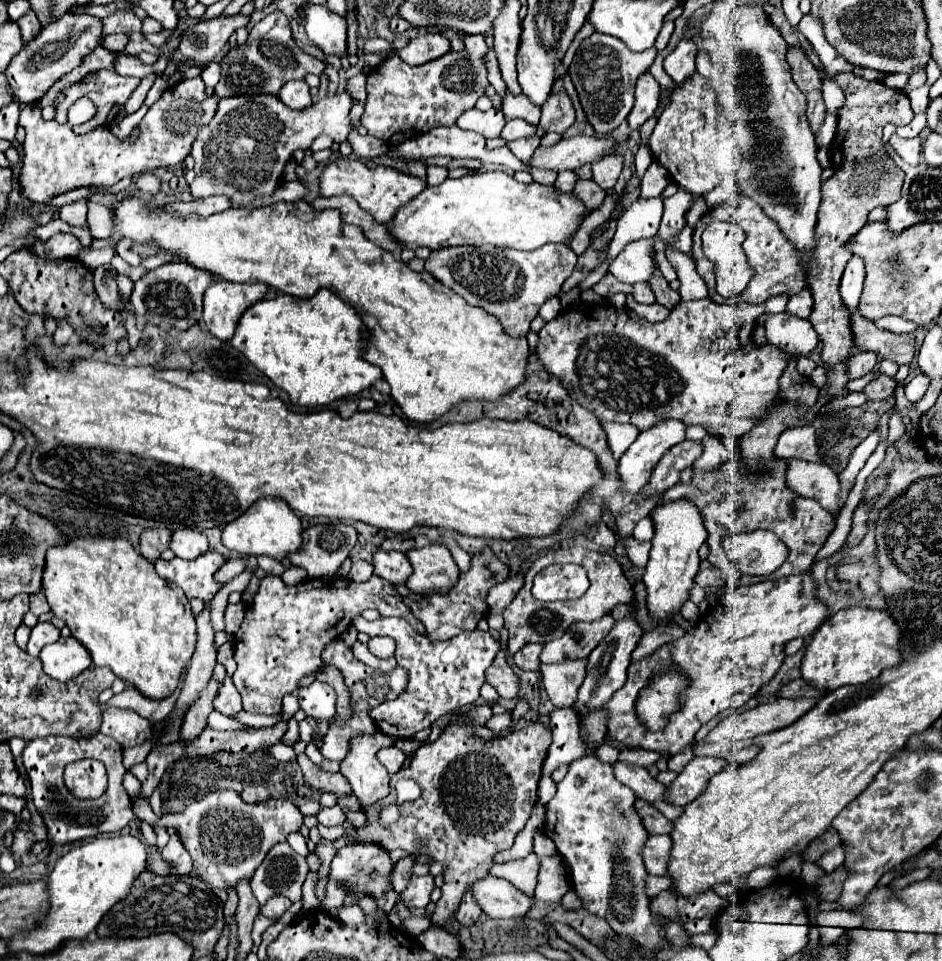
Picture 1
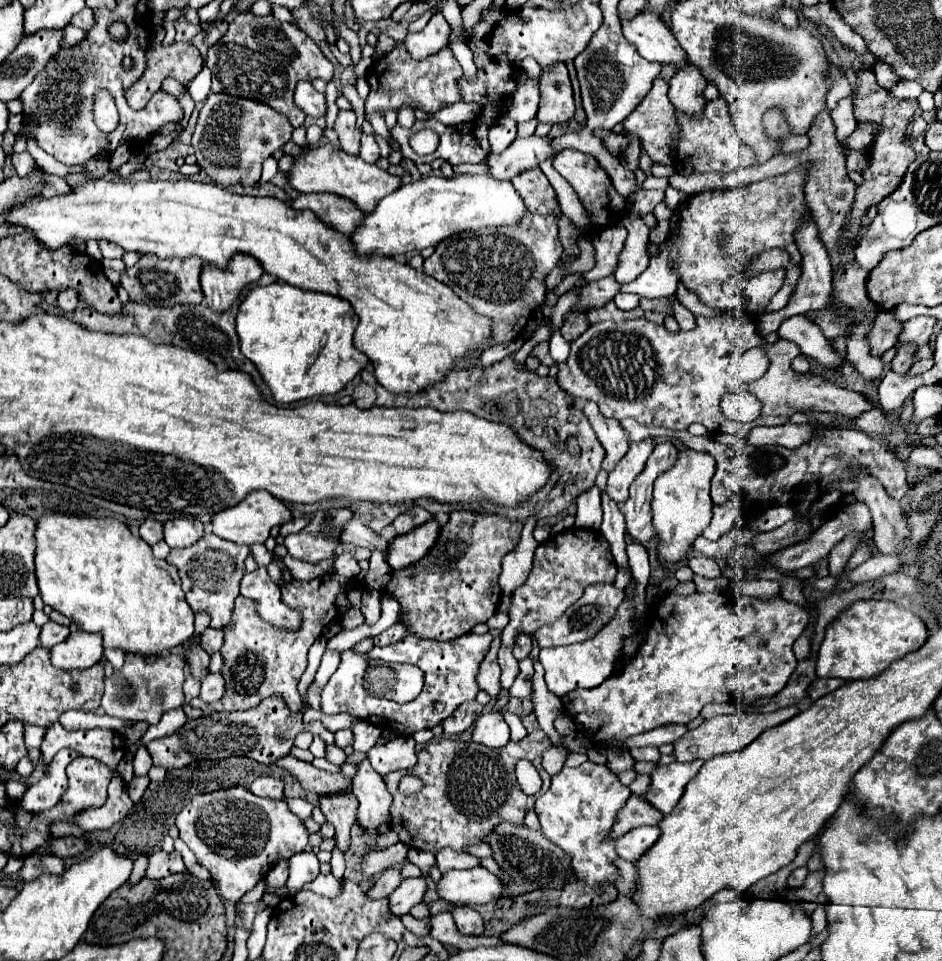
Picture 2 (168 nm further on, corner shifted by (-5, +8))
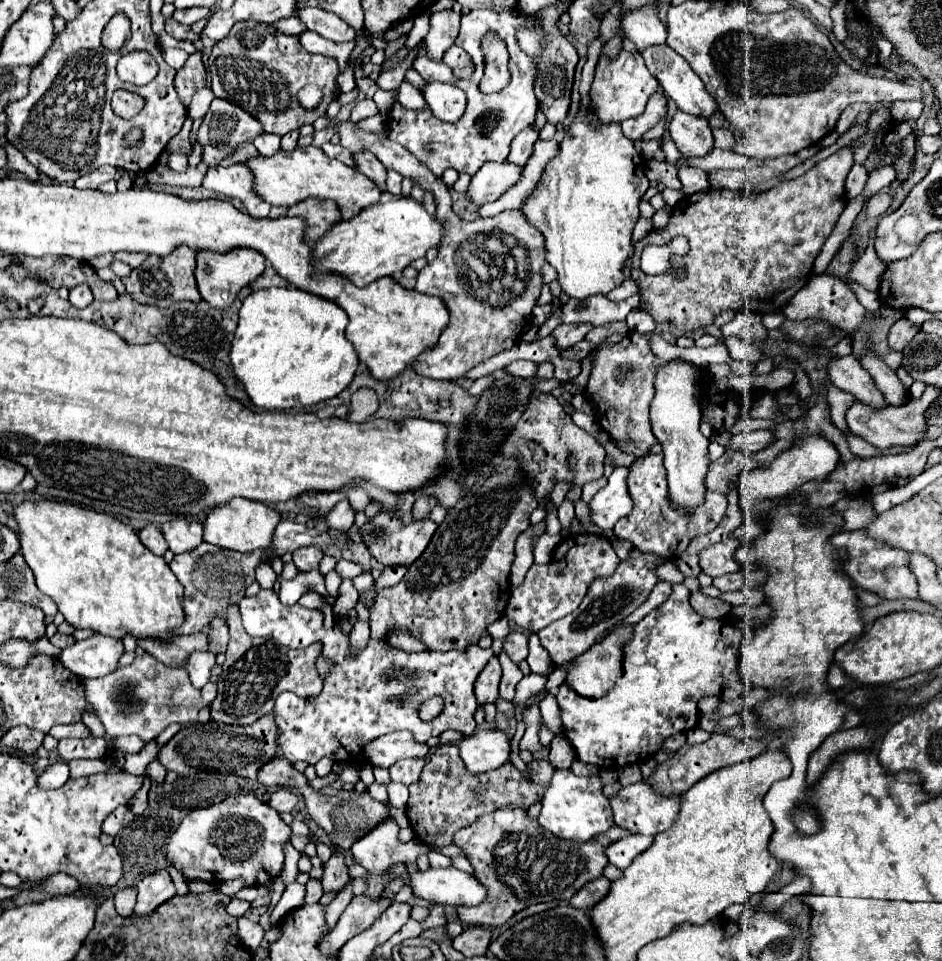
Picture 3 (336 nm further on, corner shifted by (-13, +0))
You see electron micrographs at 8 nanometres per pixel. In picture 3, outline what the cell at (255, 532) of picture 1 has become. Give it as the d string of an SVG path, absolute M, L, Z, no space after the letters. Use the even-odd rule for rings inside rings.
M234 498L232 502L214 508L206 522L204 522L204 540L210 544L216 544L220 548L228 550L238 550L238 552L252 552L252 550L262 550L272 544L274 530L280 524L280 512L274 508L262 504L262 502L252 502L246 498Z

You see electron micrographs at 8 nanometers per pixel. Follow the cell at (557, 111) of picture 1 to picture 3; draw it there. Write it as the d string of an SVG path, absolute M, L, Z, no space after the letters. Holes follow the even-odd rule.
M564 4L564 6L552 6L550 10L542 10L542 12L536 14L542 20L544 30L548 30L548 38L542 38L542 34L534 32L534 30L520 30L520 34L518 34L520 48L526 54L532 54L532 58L536 58L538 78L536 78L536 88L534 90L536 90L536 98L540 102L540 108L546 114L546 118L548 118L550 124L560 124L568 116L570 92L572 92L572 84L574 84L574 68L578 64L576 48L556 28L556 20L566 10L568 10L568 4Z

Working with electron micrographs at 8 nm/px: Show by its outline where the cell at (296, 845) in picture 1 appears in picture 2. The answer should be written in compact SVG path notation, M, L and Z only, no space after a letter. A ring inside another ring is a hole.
M300 852L290 858L290 876L286 886L290 890L298 890L302 884L312 882L320 872L320 864L314 852Z

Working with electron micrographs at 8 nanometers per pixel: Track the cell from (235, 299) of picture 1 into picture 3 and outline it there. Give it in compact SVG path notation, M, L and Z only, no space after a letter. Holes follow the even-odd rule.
M230 250L228 254L200 254L196 256L196 282L202 298L218 310L226 310L232 306L236 294L248 286L252 280L256 280L266 268L264 256L256 250Z

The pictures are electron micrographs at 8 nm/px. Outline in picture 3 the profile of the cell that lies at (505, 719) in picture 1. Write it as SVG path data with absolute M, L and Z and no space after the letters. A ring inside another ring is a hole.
M486 728L478 730L472 736L462 738L458 744L460 756L468 770L484 772L494 770L510 760L510 738L504 730Z

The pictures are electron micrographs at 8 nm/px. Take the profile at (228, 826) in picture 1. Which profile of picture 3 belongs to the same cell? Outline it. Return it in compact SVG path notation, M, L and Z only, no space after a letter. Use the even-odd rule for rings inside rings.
M240 794L220 804L192 810L168 842L168 862L178 866L186 880L226 882L240 878L248 888L262 886L280 874L284 844L290 838L292 828L274 808L252 794Z

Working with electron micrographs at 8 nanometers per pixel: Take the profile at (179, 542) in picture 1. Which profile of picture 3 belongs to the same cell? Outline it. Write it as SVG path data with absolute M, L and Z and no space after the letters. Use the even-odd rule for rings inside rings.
M178 518L178 520L166 522L162 526L162 532L174 554L188 552L204 542L204 526L196 520L188 520L188 518Z

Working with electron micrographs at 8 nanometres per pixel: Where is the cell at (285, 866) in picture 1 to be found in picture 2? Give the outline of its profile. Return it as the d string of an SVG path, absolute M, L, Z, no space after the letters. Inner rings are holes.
M260 880L260 884L256 884L248 894L244 894L244 898L240 898L238 902L242 902L242 904L250 904L250 902L258 902L260 898L262 898L262 894L264 894L264 880Z

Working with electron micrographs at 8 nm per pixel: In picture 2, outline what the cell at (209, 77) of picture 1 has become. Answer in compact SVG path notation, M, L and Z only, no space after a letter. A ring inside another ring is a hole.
M204 66L204 68L200 70L200 74L188 84L188 92L190 92L190 96L194 98L196 104L202 102L202 100L210 94L210 78L212 78L212 74L210 74L210 70Z

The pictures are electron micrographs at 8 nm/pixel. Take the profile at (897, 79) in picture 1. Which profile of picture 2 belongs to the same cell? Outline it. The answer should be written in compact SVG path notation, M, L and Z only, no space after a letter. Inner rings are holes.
M877 61L873 67L873 72L878 84L887 90L895 86L900 79L892 67L882 61Z

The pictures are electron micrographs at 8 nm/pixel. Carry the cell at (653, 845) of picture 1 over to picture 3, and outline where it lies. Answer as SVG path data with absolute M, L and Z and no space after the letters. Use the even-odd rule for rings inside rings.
M644 834L624 836L624 838L620 838L620 842L614 842L612 846L608 846L606 856L608 856L610 864L624 870L636 856L646 852L652 846L652 842L654 842L654 836L644 836Z

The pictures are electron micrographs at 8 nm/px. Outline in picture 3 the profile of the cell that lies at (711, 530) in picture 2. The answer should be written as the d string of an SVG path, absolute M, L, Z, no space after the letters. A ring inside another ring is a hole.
M648 454L630 466L628 492L634 500L634 510L626 518L620 518L616 522L616 536L630 540L642 552L670 560L676 560L680 554L684 554L692 538L716 528L722 522L722 516L726 516L728 508L726 496L707 489L704 506L700 506L700 510L694 510L688 518L684 518L684 514L676 514L676 510L672 510L668 502L666 468L662 454Z

